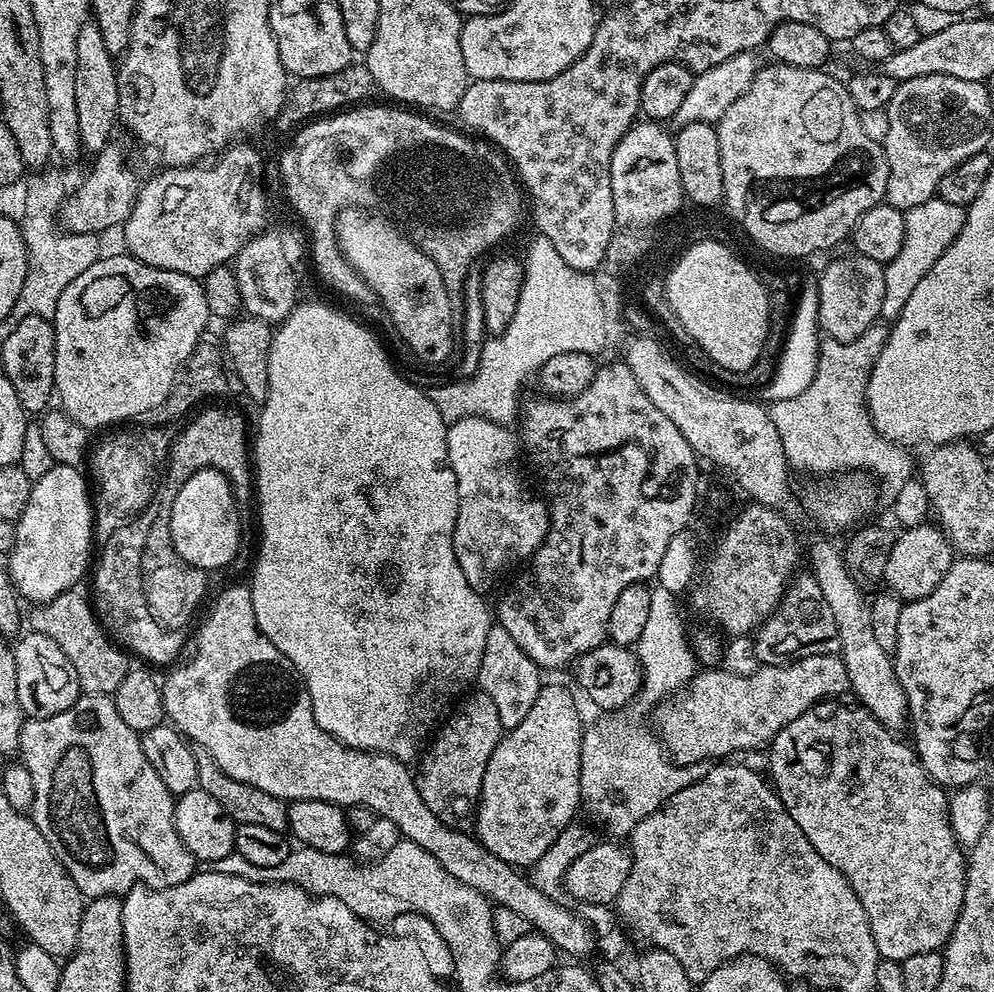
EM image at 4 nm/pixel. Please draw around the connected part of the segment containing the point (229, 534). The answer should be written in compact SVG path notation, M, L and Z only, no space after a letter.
M203 468L190 478L186 478L182 488L174 498L173 508L170 510L169 526L170 538L173 539L174 550L187 562L193 570L202 568L224 568L240 552L240 512L236 509L238 497L232 493L231 483L224 477L223 472L213 468Z

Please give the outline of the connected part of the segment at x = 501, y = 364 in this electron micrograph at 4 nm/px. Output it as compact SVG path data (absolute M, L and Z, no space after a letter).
M536 234L533 237L528 244L528 257L524 256L522 260L524 281L517 310L514 311L509 326L495 338L485 339L480 361L472 376L456 378L453 384L440 384L437 388L427 389L428 397L434 402L434 406L438 406L438 414L442 414L445 422L461 420L467 416L484 416L487 420L493 420L495 424L507 425L517 419L518 409L522 404L520 387L527 382L528 376L535 377L549 358L571 352L595 357L596 352L605 351L610 325L608 316L604 313L604 300L592 281L593 277L589 273L566 266L562 254L554 250L554 246L545 236Z

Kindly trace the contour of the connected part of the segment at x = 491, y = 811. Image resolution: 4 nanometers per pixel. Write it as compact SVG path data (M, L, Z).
M560 684L541 685L538 698L535 699L534 705L526 714L526 718L518 724L518 726L509 729L504 736L501 737L498 746L494 748L494 753L490 756L490 762L487 763L486 772L483 775L483 786L480 791L480 799L477 800L477 806L474 810L476 816L475 835L480 844L484 848L490 850L495 857L501 858L504 862L512 867L530 868L538 859L543 856L544 852L550 848L552 842L558 838L562 830L570 823L575 821L576 812L579 813L582 801L581 796L581 742L583 740L584 725L582 726L582 718L580 710L576 704L575 698L571 692Z

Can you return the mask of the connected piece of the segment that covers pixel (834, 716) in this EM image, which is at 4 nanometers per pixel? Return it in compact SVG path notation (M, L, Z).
M840 698L821 700L819 704L815 704L813 708L806 710L798 718L794 718L794 722L778 730L778 734L772 739L767 749L767 752L769 751L767 775L770 777L770 783L780 801L784 803L784 808L790 814L790 818L798 822L798 830L806 834L810 846L814 846L814 850L818 850L818 854L822 854L822 858L826 858L830 866L838 869L850 882L854 894L858 894L866 910L870 934L874 934L874 946L880 957L901 961L910 958L910 954L940 952L948 943L950 934L958 922L966 875L966 852L956 840L955 832L948 820L949 797L941 785L928 777L928 771L920 765L920 759L917 758L911 743L903 744L897 733L882 726L882 722L878 722L878 718L874 718L874 714L870 714L870 710L863 708L859 702L843 704L844 702Z

